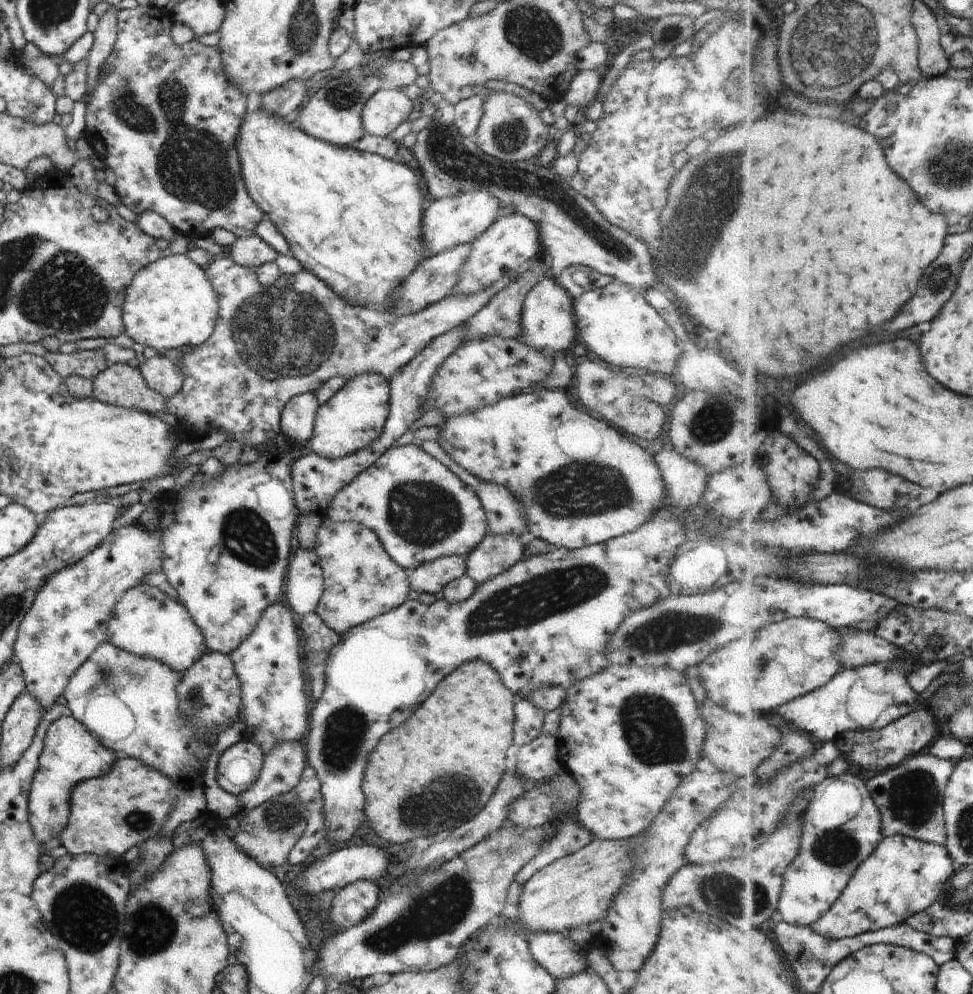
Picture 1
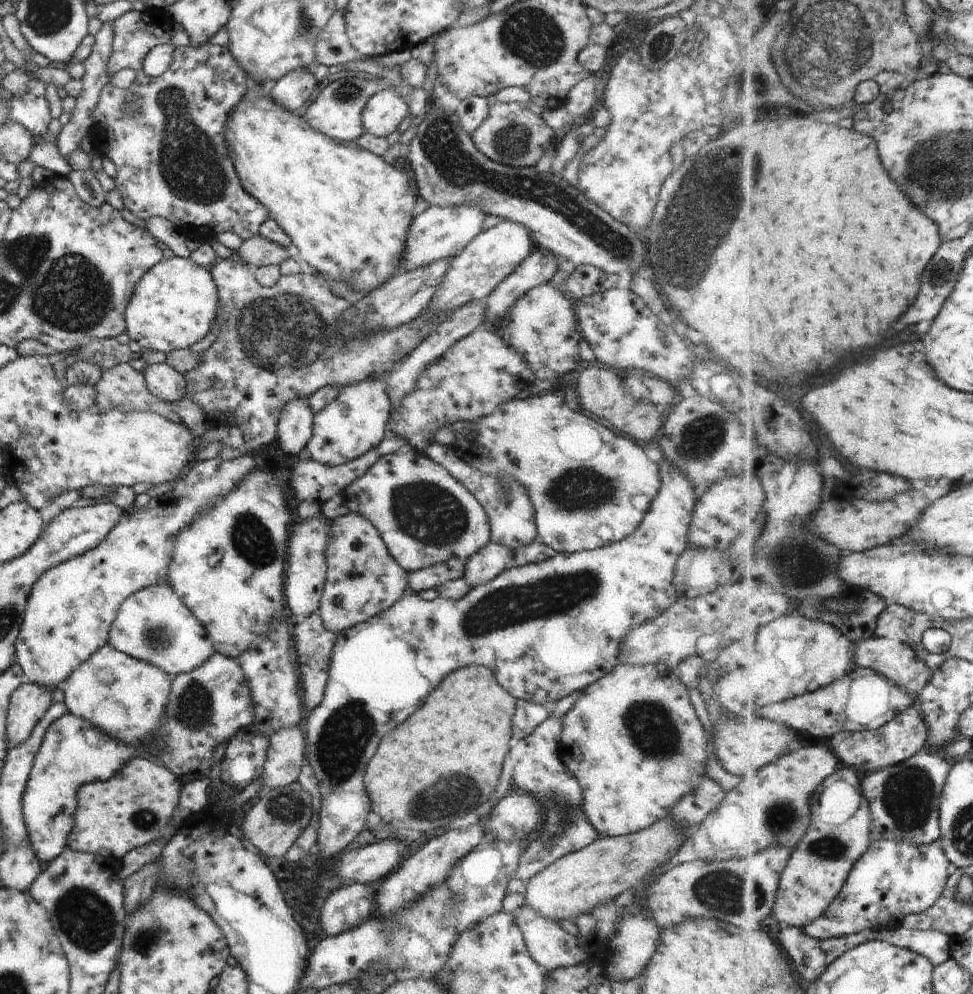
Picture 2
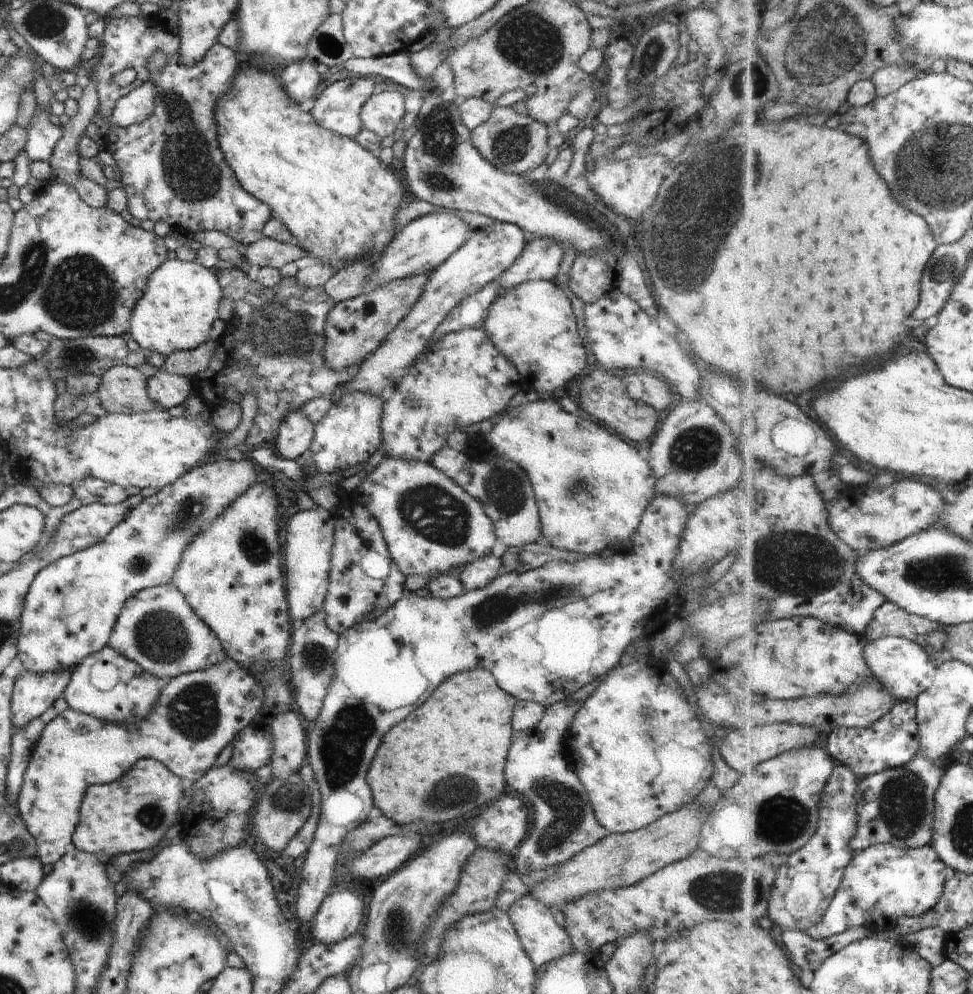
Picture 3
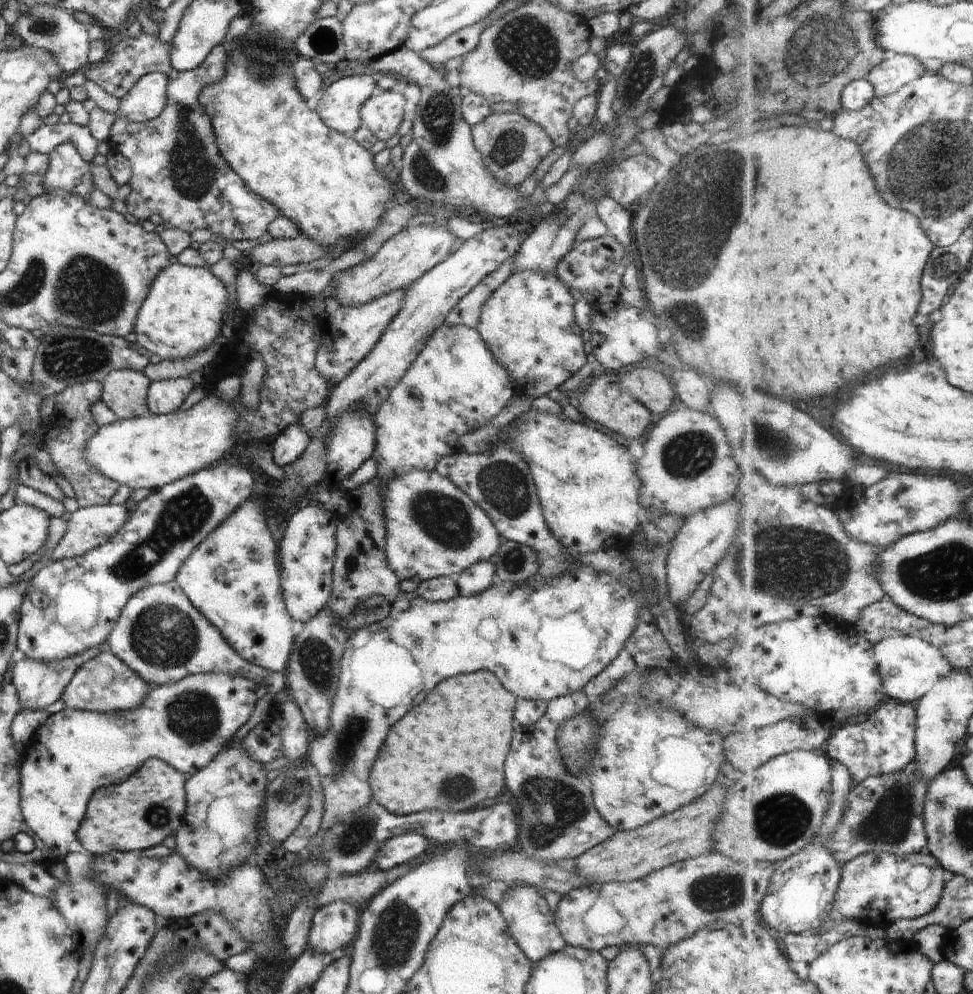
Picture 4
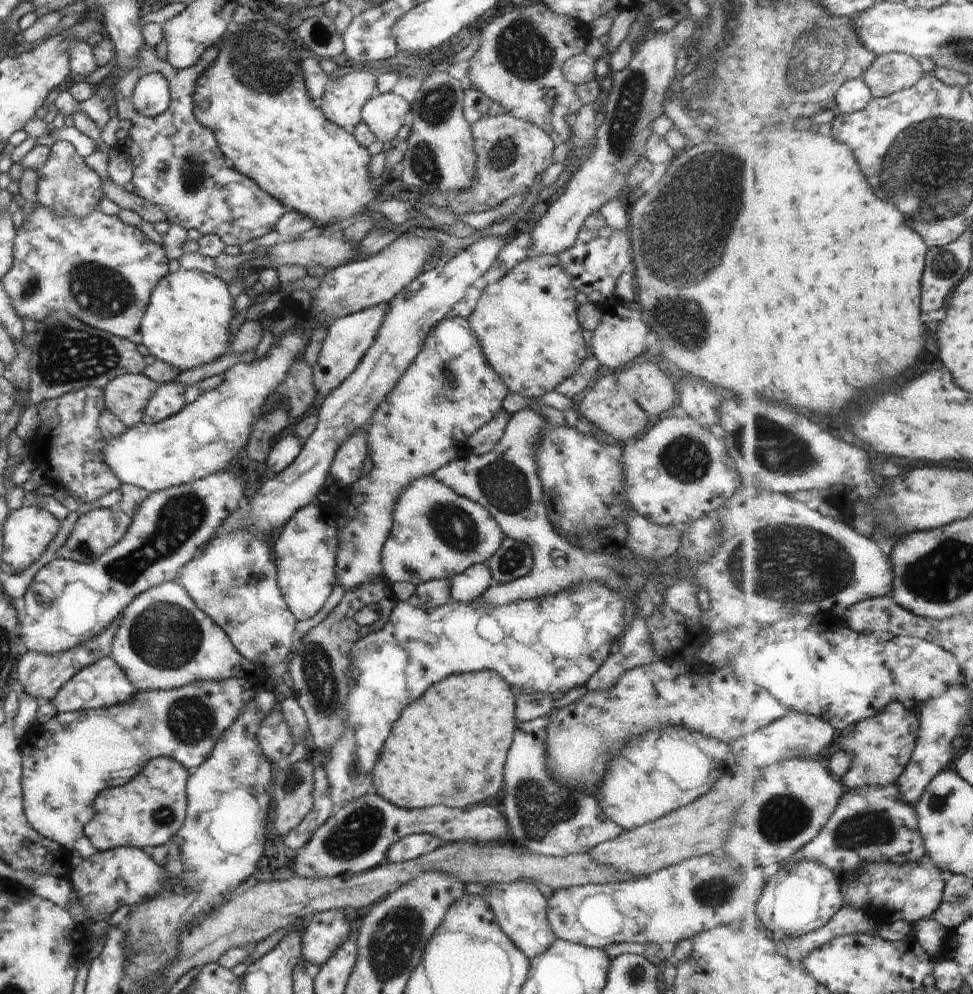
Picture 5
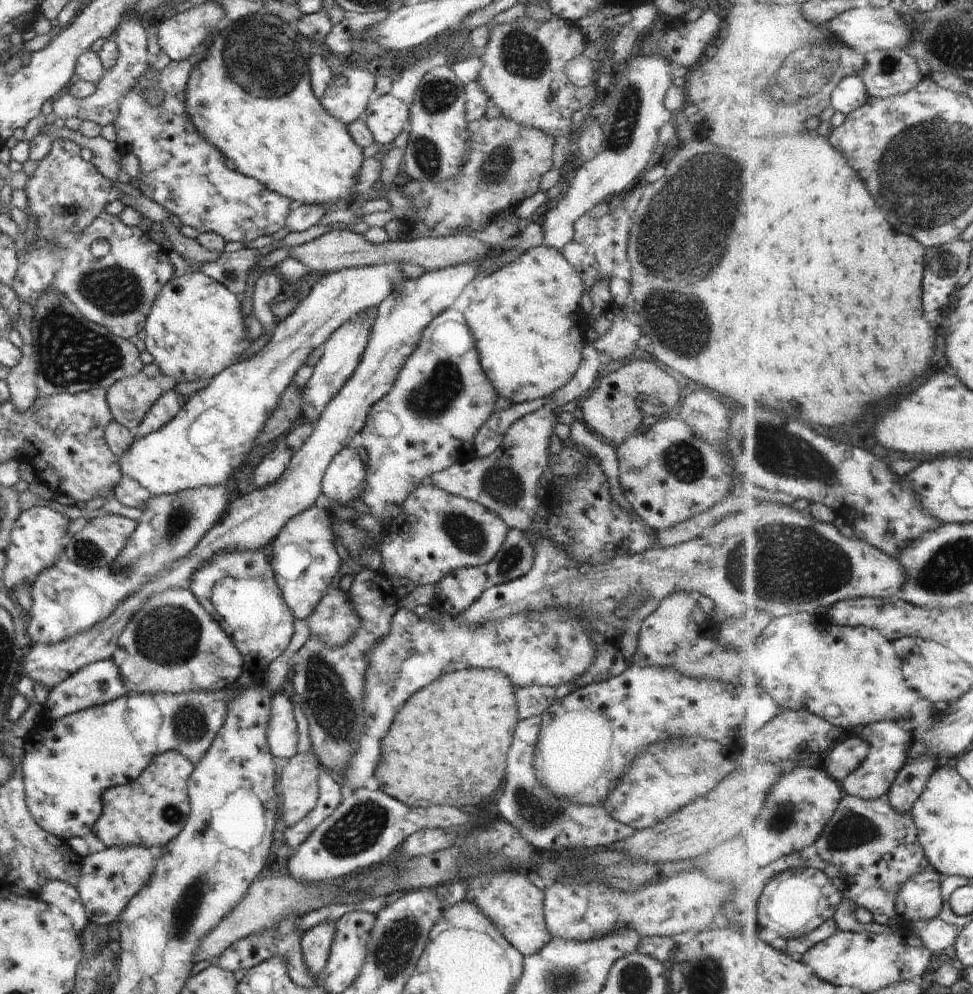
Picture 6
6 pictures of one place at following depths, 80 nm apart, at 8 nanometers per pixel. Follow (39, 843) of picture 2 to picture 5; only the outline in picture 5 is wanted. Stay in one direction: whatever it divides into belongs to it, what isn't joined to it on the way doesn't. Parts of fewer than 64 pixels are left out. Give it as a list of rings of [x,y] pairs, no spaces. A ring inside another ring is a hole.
[[[234,677],[222,682],[197,680],[188,686],[167,691],[138,691],[122,705],[56,713],[45,723],[32,725],[20,738],[24,812],[30,826],[43,837],[71,852],[72,845],[84,836],[84,827],[94,818],[94,801],[102,790],[121,787],[136,778],[150,759],[170,757],[190,772],[200,766],[220,735],[234,722],[255,696],[250,682]]]

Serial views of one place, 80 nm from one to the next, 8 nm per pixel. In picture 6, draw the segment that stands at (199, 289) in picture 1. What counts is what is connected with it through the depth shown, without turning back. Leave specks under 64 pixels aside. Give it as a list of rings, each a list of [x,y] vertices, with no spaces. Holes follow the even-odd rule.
[[[189,269],[184,276],[175,276],[161,288],[143,328],[146,332],[144,342],[162,375],[173,378],[177,383],[200,382],[204,378],[210,380],[225,368],[238,363],[247,354],[252,341],[243,323],[244,319],[242,302],[238,301],[231,290],[202,271]]]

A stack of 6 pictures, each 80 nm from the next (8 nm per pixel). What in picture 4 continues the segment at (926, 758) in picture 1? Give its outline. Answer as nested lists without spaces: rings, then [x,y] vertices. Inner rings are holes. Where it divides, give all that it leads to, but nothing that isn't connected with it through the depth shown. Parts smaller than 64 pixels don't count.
[[[916,758],[902,772],[867,778],[850,793],[845,824],[829,838],[830,844],[826,844],[841,860],[843,870],[851,860],[868,853],[886,851],[895,855],[911,855],[929,846],[925,808],[931,782],[922,779],[917,768]]]

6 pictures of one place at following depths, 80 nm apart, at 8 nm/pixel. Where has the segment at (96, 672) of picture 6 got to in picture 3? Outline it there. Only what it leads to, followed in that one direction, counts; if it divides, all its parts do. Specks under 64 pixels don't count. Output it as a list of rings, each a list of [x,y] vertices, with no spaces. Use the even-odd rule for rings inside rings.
[[[106,646],[94,654],[84,657],[74,668],[70,675],[69,686],[64,691],[64,700],[70,709],[95,716],[100,720],[111,723],[129,723],[144,718],[158,698],[165,682],[150,673],[147,673],[138,663],[128,660],[118,654],[112,647]],[[94,662],[112,662],[120,671],[118,684],[109,691],[98,690],[90,684],[90,664]]]

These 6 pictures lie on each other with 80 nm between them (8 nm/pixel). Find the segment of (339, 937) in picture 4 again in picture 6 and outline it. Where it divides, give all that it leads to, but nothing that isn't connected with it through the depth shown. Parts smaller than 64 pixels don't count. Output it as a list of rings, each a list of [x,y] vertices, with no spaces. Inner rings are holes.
[[[334,921],[311,927],[301,934],[303,961],[314,978],[325,969],[334,937]]]

